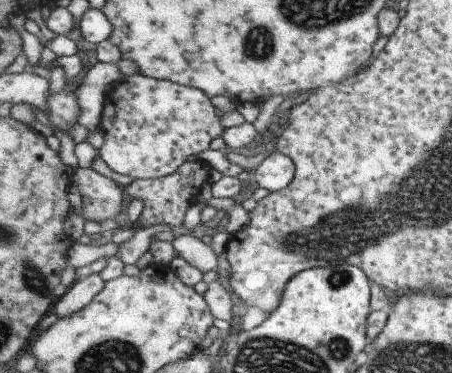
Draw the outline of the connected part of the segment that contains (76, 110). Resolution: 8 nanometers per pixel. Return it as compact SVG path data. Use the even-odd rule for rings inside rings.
M60 92L56 96L48 98L48 120L62 128L68 134L68 126L74 122L80 122L82 116L82 104L76 94L70 92Z

